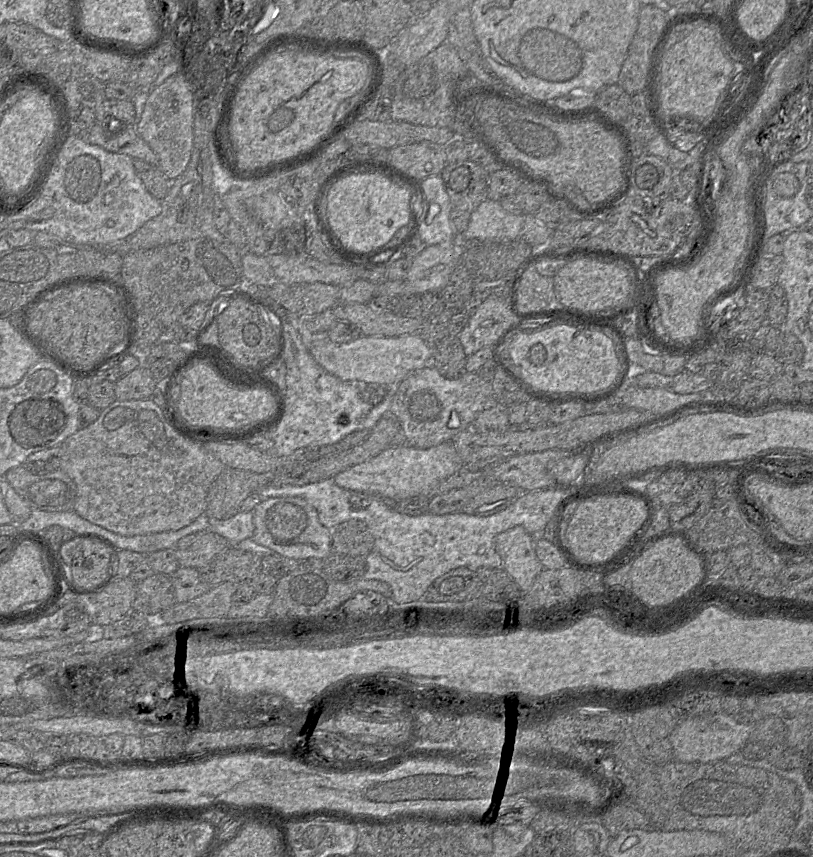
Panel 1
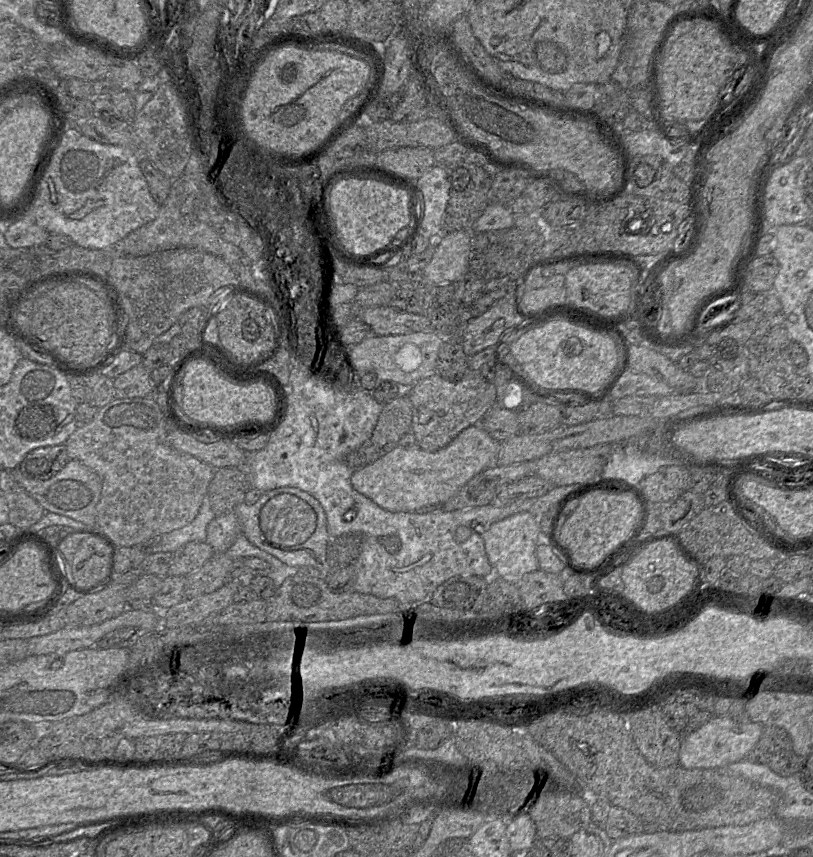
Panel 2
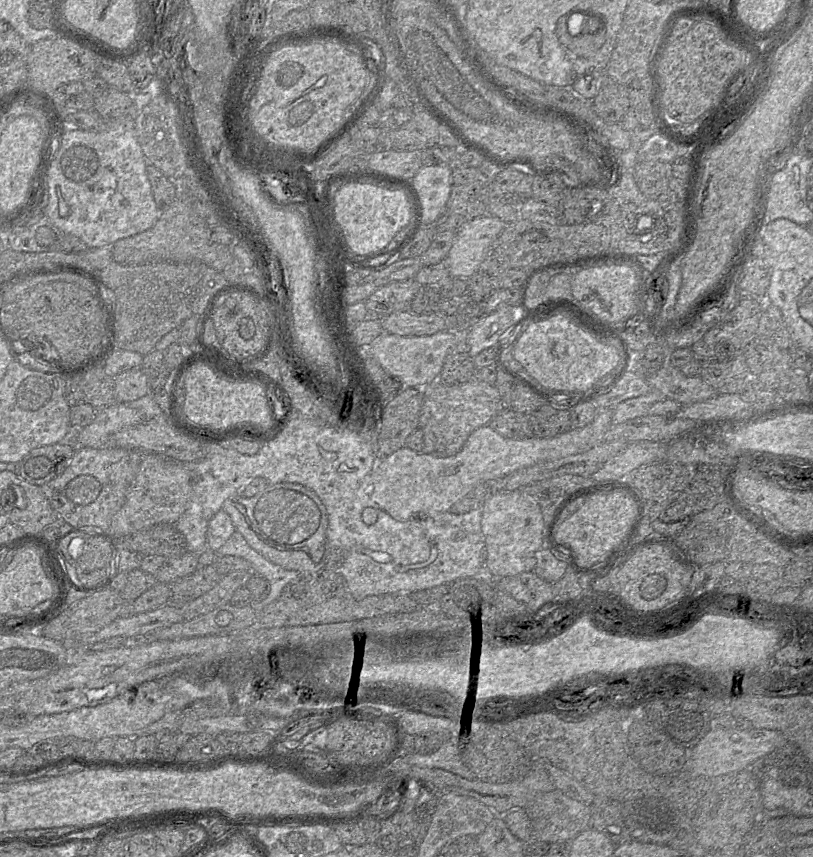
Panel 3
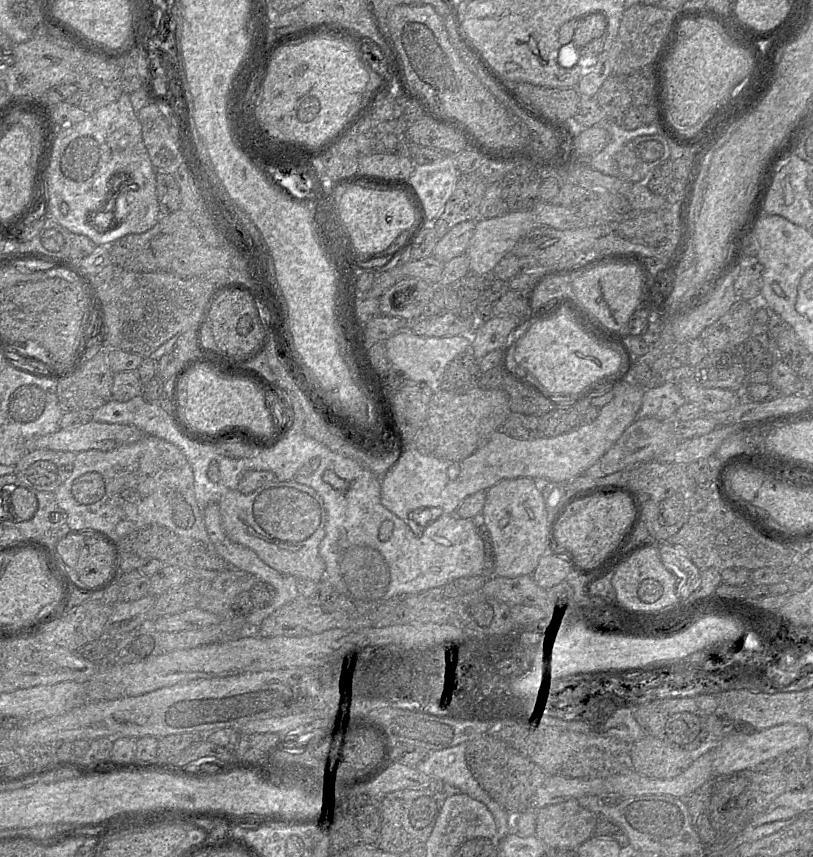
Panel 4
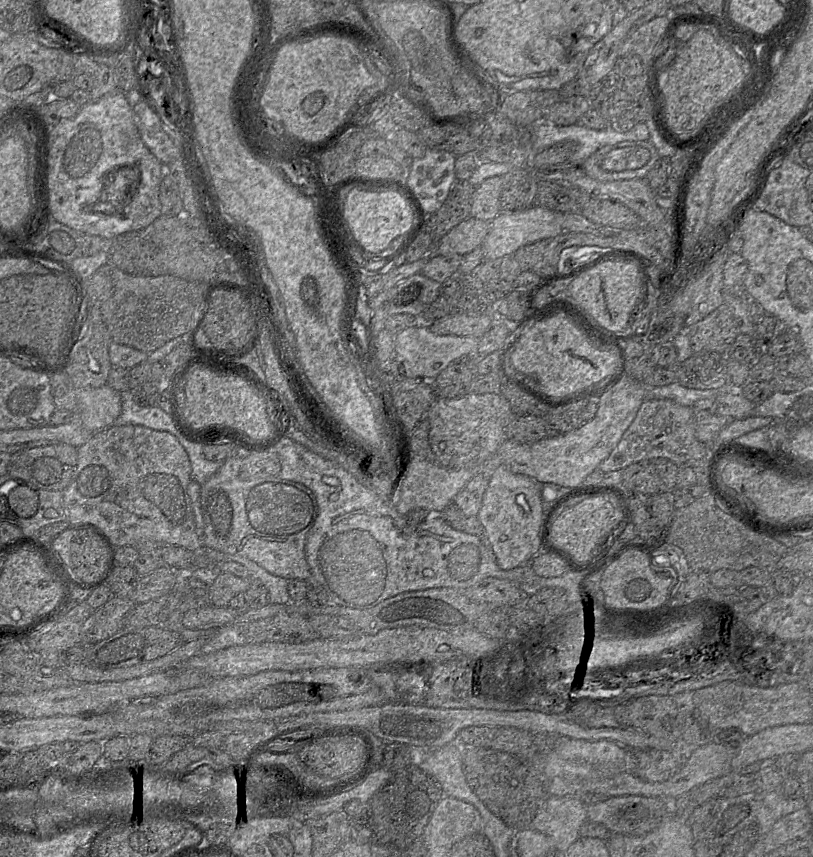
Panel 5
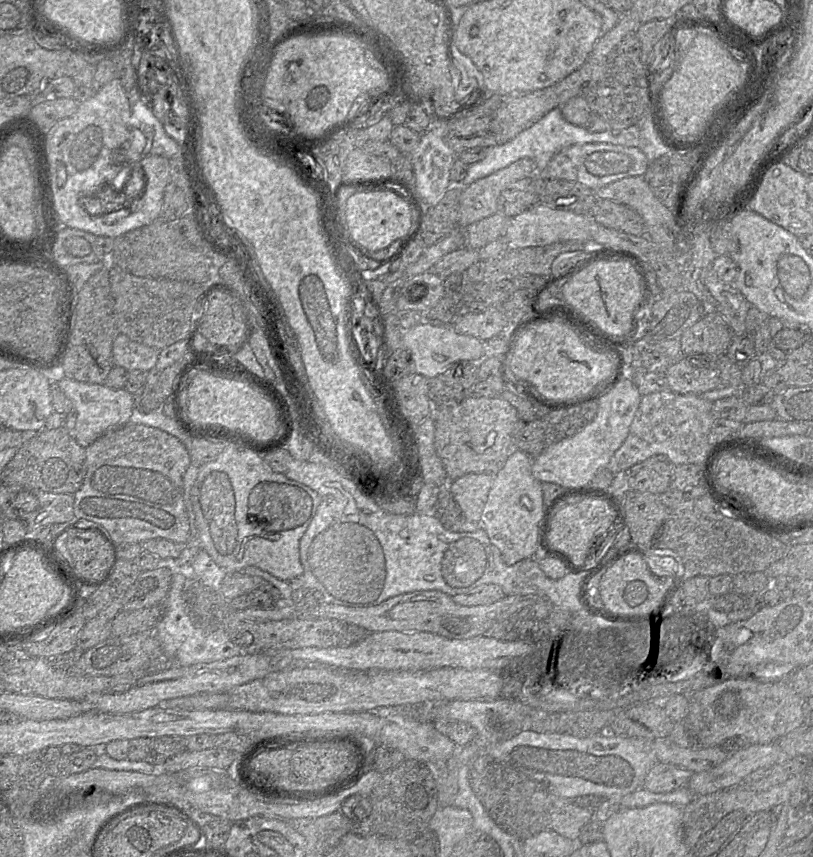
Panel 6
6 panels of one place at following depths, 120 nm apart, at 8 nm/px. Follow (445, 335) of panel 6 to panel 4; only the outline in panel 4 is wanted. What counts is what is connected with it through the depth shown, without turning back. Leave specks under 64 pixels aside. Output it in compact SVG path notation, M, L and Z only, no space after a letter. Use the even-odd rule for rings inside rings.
M405 328L385 341L385 349L392 367L399 370L407 381L436 385L445 367L457 355L470 350L470 336L418 336Z

